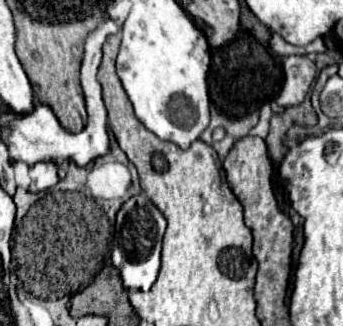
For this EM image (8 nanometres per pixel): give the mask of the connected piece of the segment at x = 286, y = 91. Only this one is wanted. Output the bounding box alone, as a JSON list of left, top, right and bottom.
[274,56,316,108]

